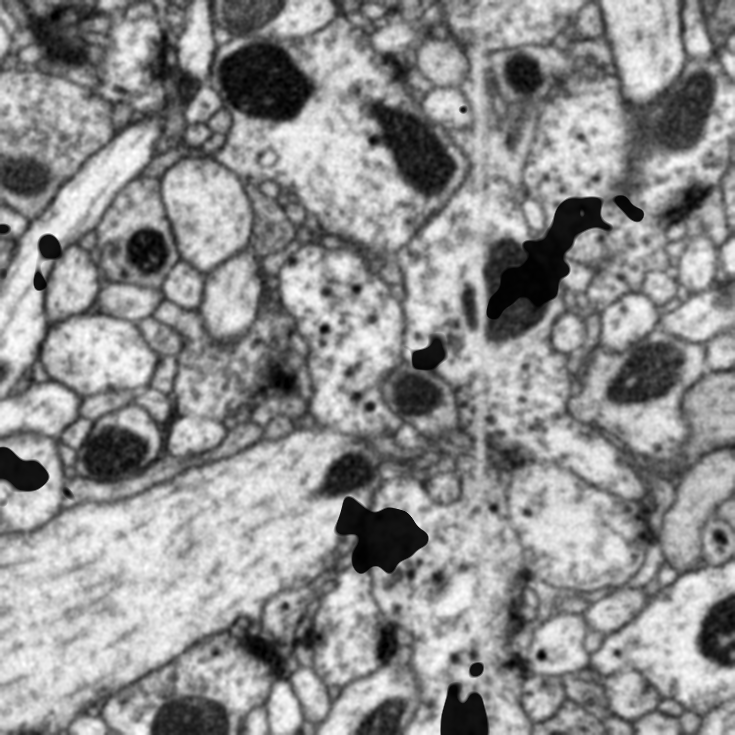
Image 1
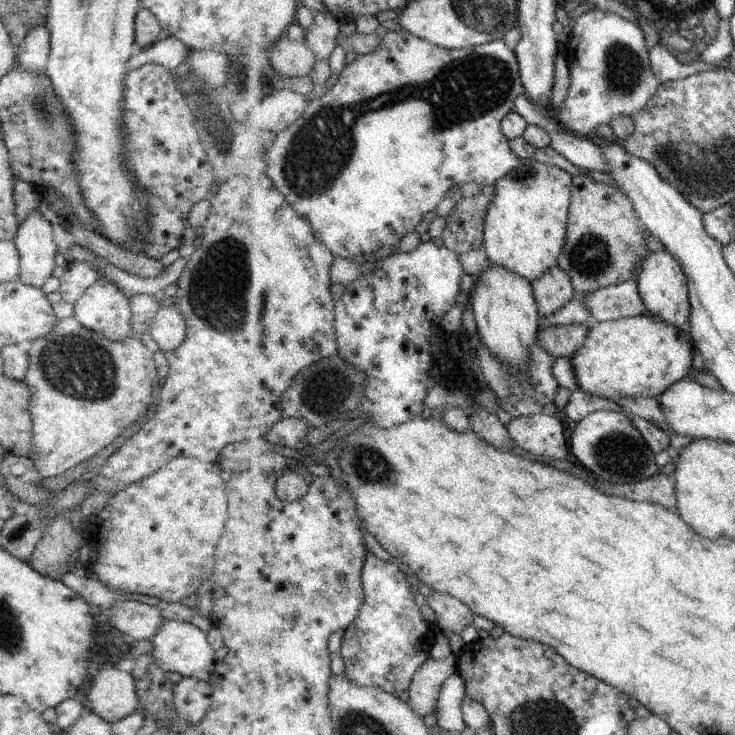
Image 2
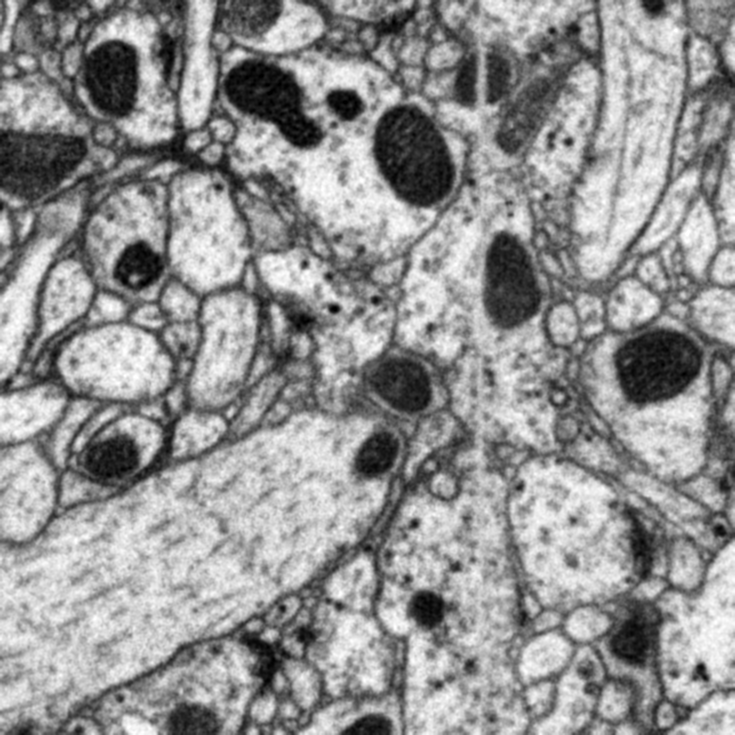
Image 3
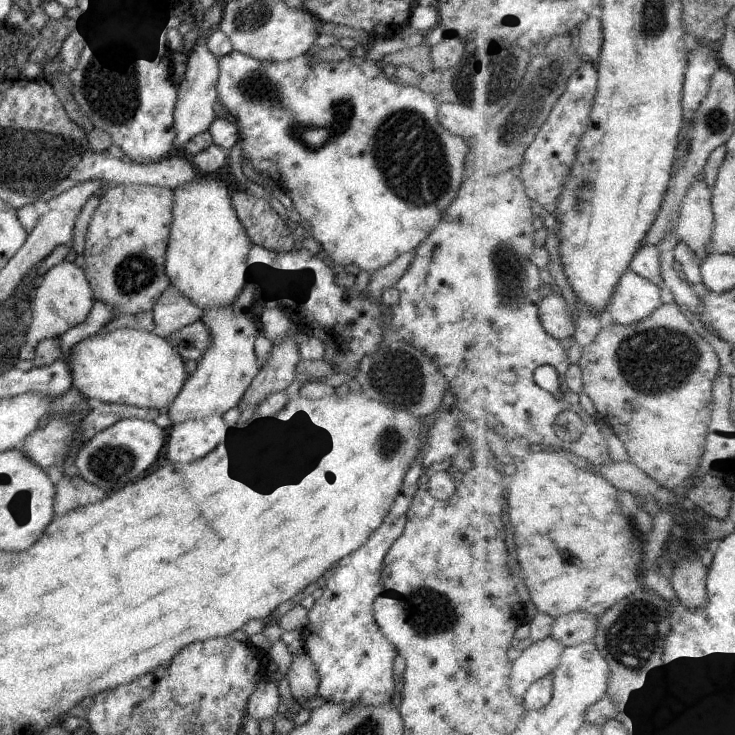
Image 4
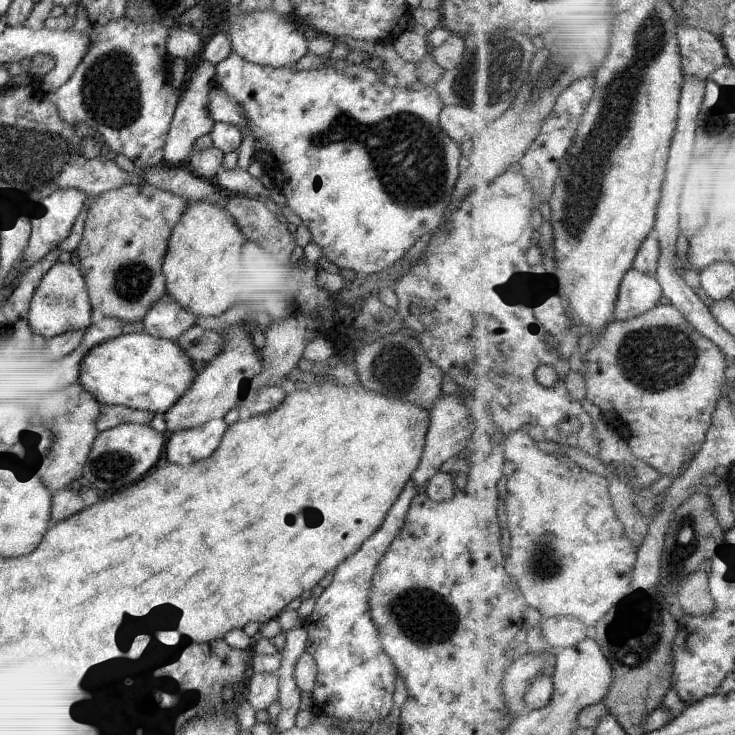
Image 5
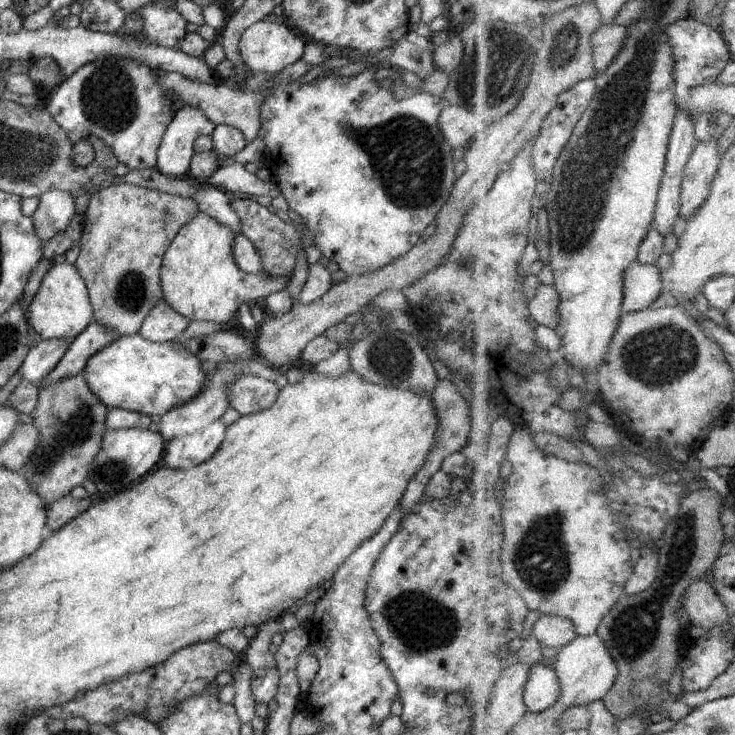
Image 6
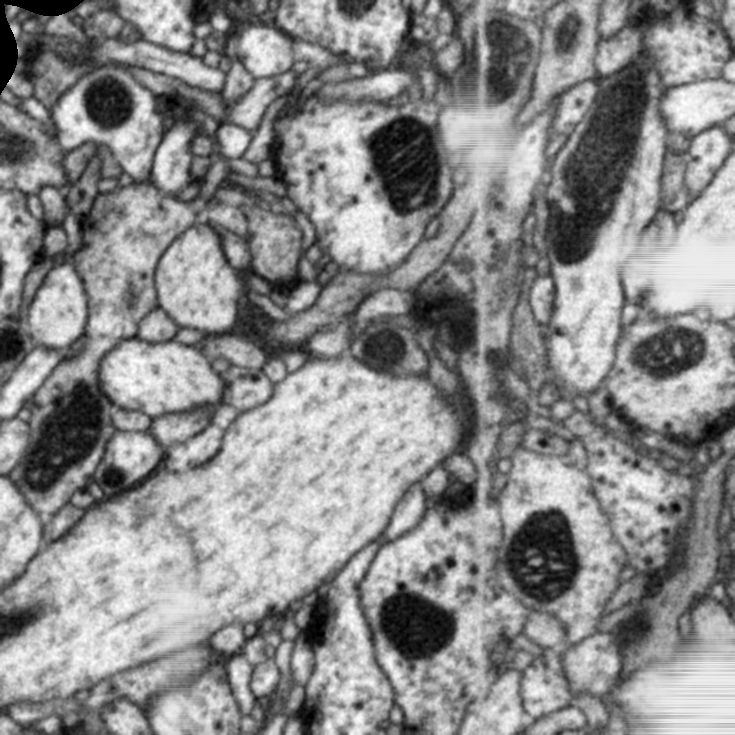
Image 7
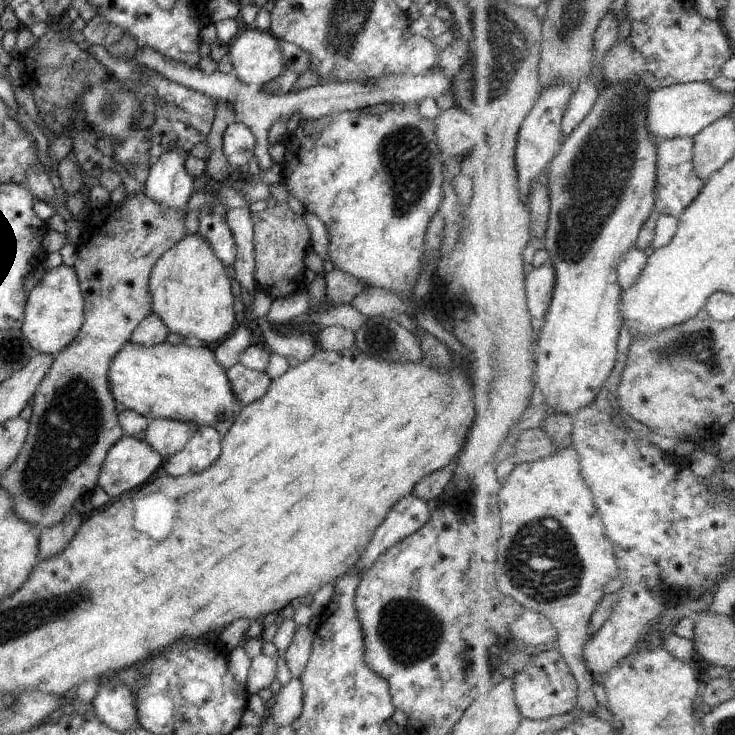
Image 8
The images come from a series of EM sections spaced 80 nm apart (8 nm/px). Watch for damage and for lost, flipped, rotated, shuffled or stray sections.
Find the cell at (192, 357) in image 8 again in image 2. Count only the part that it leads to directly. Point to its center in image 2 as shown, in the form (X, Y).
(640, 357)

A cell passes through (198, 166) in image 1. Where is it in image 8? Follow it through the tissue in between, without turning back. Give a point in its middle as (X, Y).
(189, 290)

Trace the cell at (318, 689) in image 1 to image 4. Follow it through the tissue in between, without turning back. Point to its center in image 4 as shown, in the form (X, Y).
(303, 678)

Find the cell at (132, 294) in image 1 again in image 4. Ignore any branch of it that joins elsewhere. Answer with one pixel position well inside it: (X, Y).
(100, 314)

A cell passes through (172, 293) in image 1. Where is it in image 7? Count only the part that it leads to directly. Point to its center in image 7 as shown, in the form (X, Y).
(157, 327)

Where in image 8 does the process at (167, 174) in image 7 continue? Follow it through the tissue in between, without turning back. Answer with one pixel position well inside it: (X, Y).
(168, 184)

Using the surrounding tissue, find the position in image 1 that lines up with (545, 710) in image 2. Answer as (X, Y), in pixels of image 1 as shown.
(189, 710)

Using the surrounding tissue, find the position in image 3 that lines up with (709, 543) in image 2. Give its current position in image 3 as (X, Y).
(25, 543)

